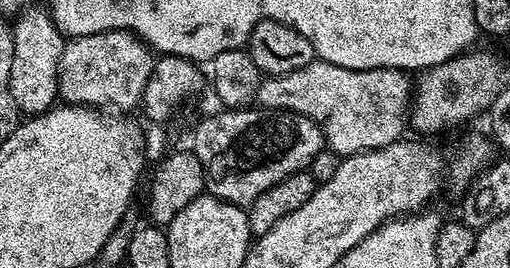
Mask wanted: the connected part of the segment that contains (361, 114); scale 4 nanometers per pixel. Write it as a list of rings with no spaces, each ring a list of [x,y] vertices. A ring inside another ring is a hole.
[[[317,58],[294,72],[282,76],[265,76],[257,85],[255,100],[265,110],[298,112],[311,118],[321,128],[328,151],[338,152],[338,157],[344,158],[360,152],[375,151],[406,135],[407,121],[411,116],[411,80],[405,76],[408,75],[399,68],[347,70],[343,66],[335,66]]]

